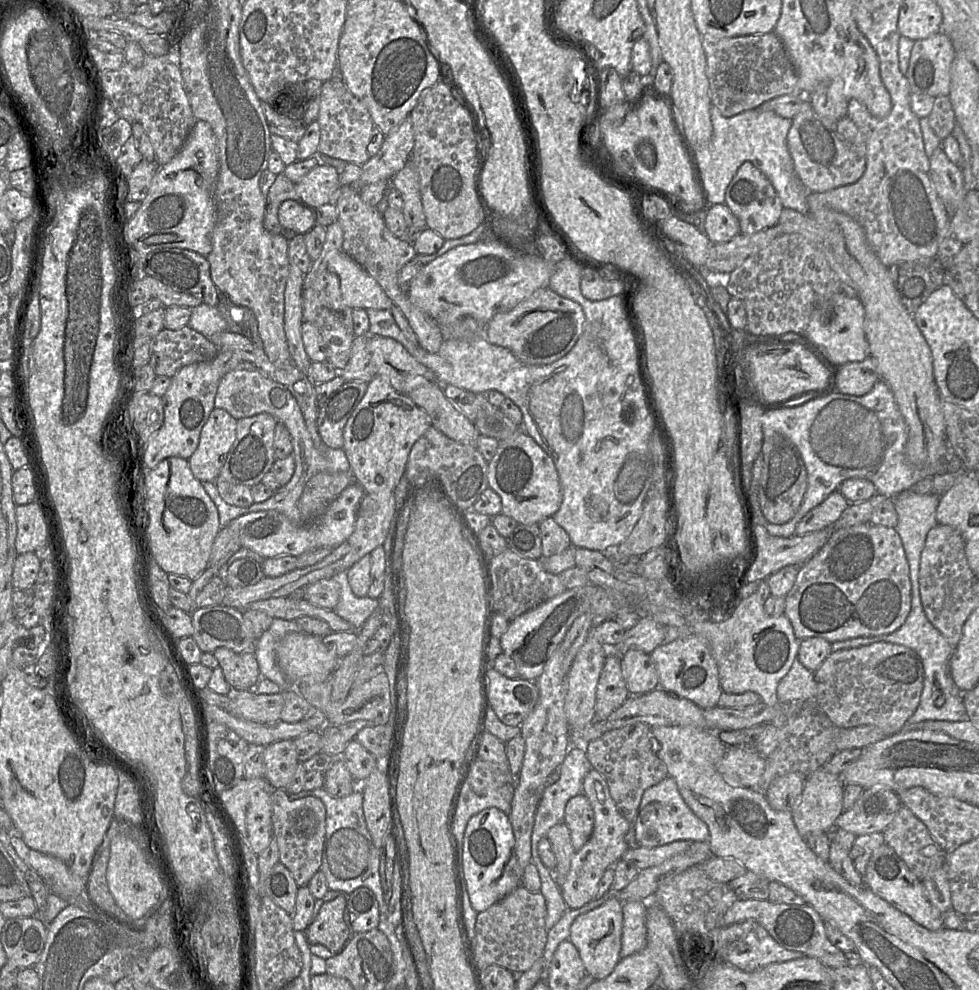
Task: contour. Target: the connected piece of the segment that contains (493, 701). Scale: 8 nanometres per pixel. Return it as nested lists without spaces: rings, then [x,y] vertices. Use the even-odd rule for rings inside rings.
[[[488,662],[485,674],[485,699],[488,705],[504,724],[520,726],[538,703],[539,688],[536,681],[521,677],[508,678]]]

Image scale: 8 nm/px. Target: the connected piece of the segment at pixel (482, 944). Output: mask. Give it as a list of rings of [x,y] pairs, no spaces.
[[[522,885],[479,912],[475,924],[474,939],[470,938],[469,952],[477,971],[490,965],[498,965],[512,973],[523,973],[542,957],[546,942],[547,930],[546,901],[541,892],[530,892]]]

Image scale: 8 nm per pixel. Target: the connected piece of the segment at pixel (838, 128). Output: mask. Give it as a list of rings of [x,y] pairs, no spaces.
[[[809,98],[804,99],[800,112],[792,119],[787,142],[794,169],[810,192],[826,192],[840,186],[853,184],[861,178],[865,171],[866,142],[855,123],[848,116],[840,119],[820,116],[814,111]]]

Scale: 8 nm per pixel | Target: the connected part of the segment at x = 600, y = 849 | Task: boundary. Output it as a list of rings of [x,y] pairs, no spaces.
[[[592,768],[584,778],[583,793],[588,798],[594,812],[594,827],[587,843],[578,851],[575,851],[569,872],[559,888],[568,909],[578,909],[595,899],[598,890],[598,884],[604,872],[615,865],[620,860],[622,854],[632,846],[627,842],[627,833],[633,823],[628,822],[619,812],[613,798],[610,795],[609,788],[604,777],[594,768]]]

